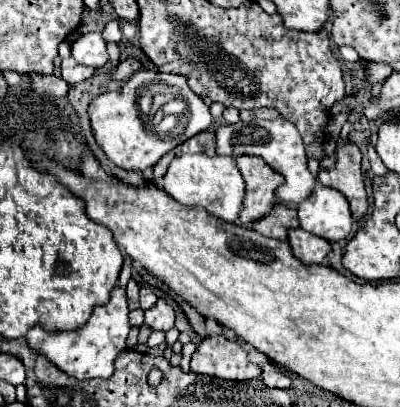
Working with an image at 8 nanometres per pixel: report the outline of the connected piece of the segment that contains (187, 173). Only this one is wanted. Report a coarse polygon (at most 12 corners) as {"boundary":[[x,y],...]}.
{"boundary":[[178,156],[162,188],[234,222],[244,180],[230,156]]}

